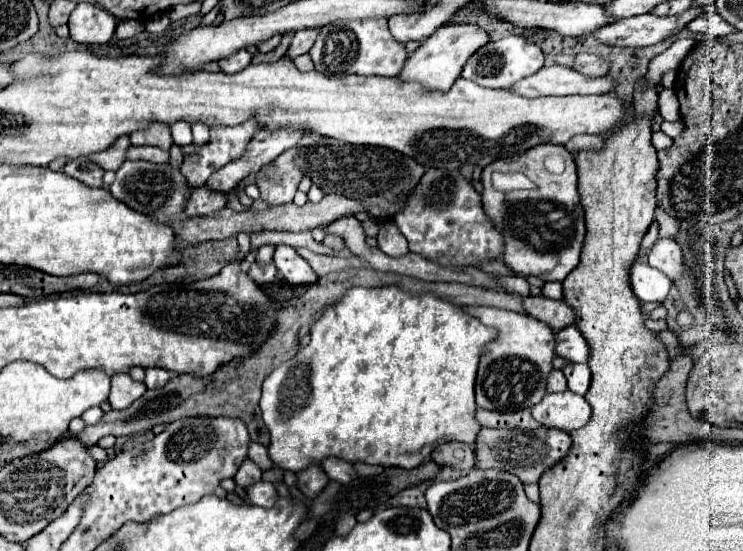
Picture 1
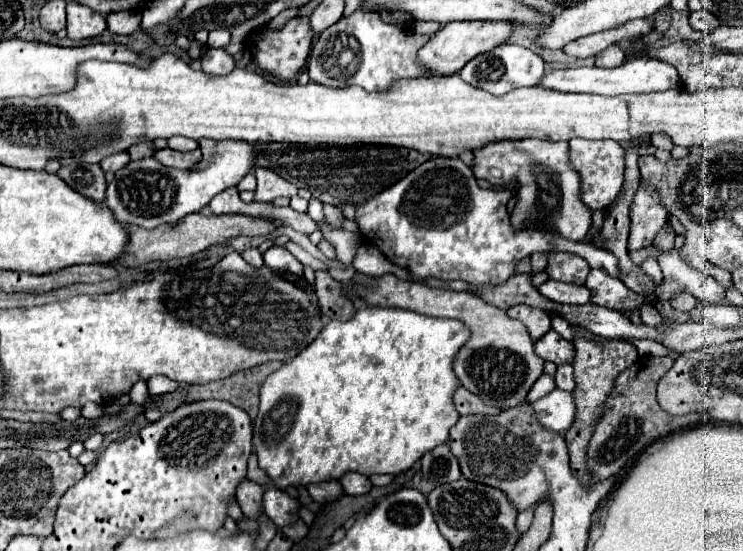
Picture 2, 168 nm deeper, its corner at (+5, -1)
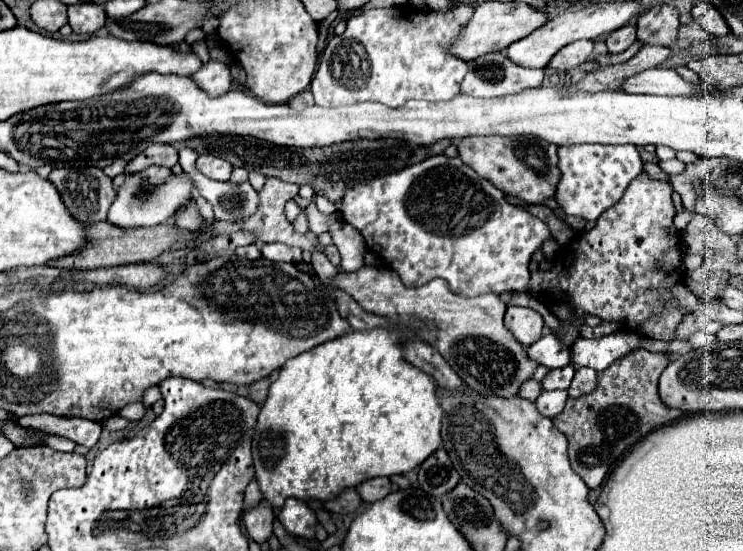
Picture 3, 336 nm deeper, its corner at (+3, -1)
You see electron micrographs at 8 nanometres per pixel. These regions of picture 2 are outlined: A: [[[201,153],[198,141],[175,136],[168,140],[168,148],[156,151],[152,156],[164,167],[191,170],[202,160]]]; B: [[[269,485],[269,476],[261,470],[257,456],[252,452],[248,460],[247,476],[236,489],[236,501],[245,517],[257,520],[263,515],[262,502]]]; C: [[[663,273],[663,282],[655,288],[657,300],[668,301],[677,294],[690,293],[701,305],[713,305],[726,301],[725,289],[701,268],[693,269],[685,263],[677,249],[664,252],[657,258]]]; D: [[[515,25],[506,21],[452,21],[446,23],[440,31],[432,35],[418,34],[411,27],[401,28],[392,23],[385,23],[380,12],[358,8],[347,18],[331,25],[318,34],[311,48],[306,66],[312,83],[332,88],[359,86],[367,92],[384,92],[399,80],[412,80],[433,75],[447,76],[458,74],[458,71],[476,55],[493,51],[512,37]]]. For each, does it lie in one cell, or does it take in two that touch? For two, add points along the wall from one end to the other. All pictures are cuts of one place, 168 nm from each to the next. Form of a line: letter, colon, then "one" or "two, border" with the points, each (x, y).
A: two, border (168, 148), (180, 151), (198, 148)
B: two, border (245, 478), (257, 482), (265, 488)
C: one
D: two, border (432, 35), (417, 52), (417, 58), (433, 74)

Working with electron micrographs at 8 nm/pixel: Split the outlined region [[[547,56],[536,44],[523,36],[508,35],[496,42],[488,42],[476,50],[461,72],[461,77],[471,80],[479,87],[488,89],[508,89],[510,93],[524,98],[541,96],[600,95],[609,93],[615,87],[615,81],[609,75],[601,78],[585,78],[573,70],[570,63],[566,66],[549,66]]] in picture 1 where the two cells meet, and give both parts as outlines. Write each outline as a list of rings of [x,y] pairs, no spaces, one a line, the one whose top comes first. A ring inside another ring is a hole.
[[[508,35],[496,42],[488,42],[476,50],[466,61],[461,77],[475,82],[479,87],[507,89],[518,80],[537,73],[545,64],[547,64],[547,56],[536,44],[529,42],[529,39],[523,36]]]
[[[570,63],[566,66],[543,65],[537,73],[518,80],[508,87],[510,93],[524,98],[541,96],[600,95],[609,93],[615,87],[615,81],[609,75],[601,78],[585,78],[573,70]]]

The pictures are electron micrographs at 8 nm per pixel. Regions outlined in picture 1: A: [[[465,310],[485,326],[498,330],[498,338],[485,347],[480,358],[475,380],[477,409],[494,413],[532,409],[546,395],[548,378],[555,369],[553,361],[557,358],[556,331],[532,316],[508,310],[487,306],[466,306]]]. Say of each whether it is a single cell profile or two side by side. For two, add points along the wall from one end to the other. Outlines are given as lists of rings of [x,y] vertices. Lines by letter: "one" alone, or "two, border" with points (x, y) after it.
A: one

